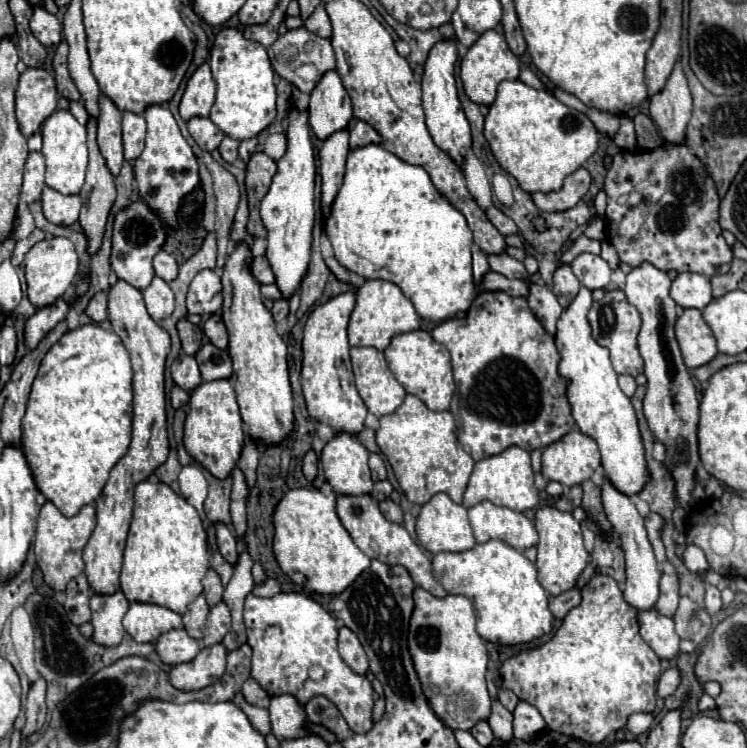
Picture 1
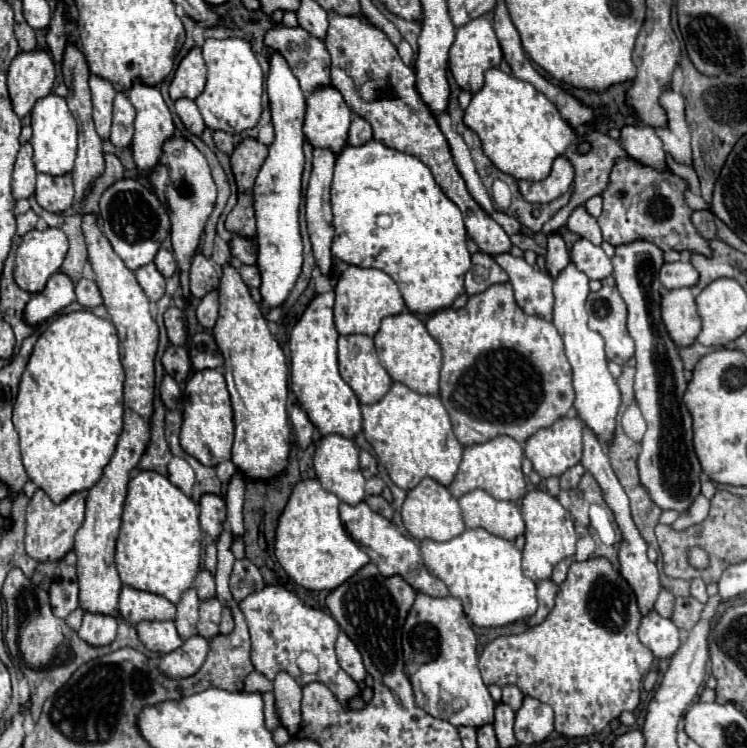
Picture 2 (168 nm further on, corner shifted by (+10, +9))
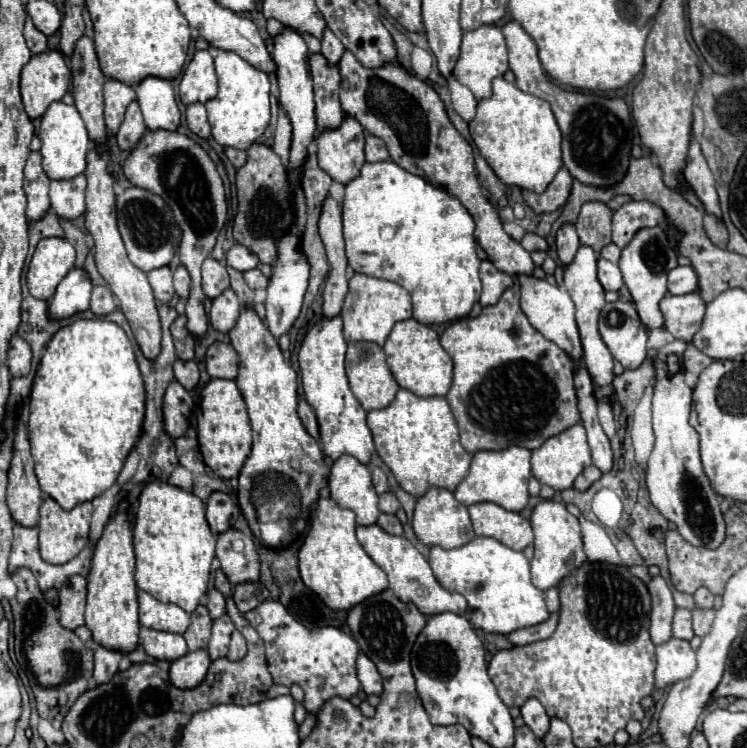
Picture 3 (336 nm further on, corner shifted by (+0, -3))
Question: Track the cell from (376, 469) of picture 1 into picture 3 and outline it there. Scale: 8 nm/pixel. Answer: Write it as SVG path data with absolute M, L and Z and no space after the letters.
M372 468L372 482L374 482L374 488L378 494L388 490L388 478L380 468Z

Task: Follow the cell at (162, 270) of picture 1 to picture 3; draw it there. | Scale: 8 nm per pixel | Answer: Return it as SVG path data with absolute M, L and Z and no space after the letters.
M178 266L174 270L174 290L180 298L188 298L188 288L190 288L190 276L184 266Z

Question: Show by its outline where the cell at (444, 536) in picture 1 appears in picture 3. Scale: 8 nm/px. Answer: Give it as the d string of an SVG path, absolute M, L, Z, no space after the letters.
M430 488L422 498L416 502L412 528L416 538L426 546L442 546L442 548L460 548L474 538L472 522L468 516L468 508L462 506L452 492L444 488Z

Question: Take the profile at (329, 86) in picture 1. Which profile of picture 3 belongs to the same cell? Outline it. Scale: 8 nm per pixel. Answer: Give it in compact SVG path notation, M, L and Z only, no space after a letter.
M344 116L338 128L326 128L316 136L318 164L340 184L356 178L364 160L366 132L352 116Z

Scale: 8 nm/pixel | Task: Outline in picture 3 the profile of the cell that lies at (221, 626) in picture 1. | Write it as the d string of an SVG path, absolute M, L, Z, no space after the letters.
M224 614L218 620L214 620L214 624L212 624L212 638L210 638L210 644L208 644L208 652L210 652L212 660L222 658L222 656L228 654L228 644L230 644L232 630L234 630L234 624L228 618L228 614Z

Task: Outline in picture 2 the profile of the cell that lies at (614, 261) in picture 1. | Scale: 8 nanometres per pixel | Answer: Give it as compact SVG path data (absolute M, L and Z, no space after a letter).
M578 206L574 208L574 212L570 214L568 222L566 222L568 230L590 240L592 244L600 244L602 242L602 232L600 232L600 226L596 224L596 218L592 218L588 212L586 212L586 206Z

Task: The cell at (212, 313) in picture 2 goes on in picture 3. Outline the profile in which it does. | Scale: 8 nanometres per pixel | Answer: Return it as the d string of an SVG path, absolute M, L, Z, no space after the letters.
M228 288L224 290L216 300L212 300L212 308L210 308L210 324L214 330L218 332L228 332L234 328L236 320L240 314L240 300L238 296Z

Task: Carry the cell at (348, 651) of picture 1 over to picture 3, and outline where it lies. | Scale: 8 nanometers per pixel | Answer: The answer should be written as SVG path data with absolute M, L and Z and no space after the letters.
M362 652L358 654L358 660L356 660L356 672L362 684L362 690L366 694L376 694L376 684L382 684L382 676L372 664L372 660L368 660L368 656L364 656Z

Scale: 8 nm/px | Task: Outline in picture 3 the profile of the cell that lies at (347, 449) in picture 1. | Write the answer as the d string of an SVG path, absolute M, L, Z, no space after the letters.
M342 454L330 468L328 488L332 500L340 508L348 508L356 514L358 524L376 524L376 518L380 514L378 494L374 492L366 464L350 454Z

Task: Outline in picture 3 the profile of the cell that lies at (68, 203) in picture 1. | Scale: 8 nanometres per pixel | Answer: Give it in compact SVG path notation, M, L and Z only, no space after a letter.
M84 174L76 176L72 180L54 180L50 184L52 208L60 218L66 218L66 220L74 220L84 214L84 210L86 210L84 194L86 194L86 176Z

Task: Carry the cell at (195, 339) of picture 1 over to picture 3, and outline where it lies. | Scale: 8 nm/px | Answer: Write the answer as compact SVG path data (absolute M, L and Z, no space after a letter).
M178 316L170 330L172 330L172 338L174 338L178 358L192 360L194 358L194 336L186 328L186 316Z

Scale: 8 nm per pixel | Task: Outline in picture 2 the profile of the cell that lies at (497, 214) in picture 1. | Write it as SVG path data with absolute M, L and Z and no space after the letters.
M494 212L492 214L492 218L506 230L506 234L518 234L520 230L522 230L522 226L520 226L520 222L516 220L516 218L512 218L512 216L508 216L508 214L504 214L504 212Z

